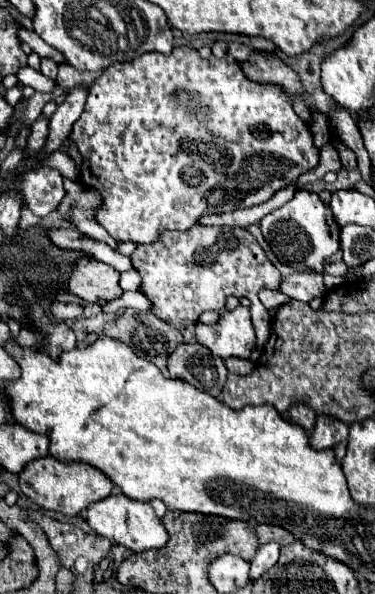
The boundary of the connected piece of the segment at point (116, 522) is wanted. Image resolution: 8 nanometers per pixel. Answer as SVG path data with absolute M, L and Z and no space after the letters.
M111 494L101 502L95 502L87 508L85 520L89 526L99 534L109 538L113 544L121 544L133 552L145 552L151 548L161 548L167 544L169 534L165 532L165 526L161 518L157 518L155 510L147 502L135 502L129 500L123 494Z

